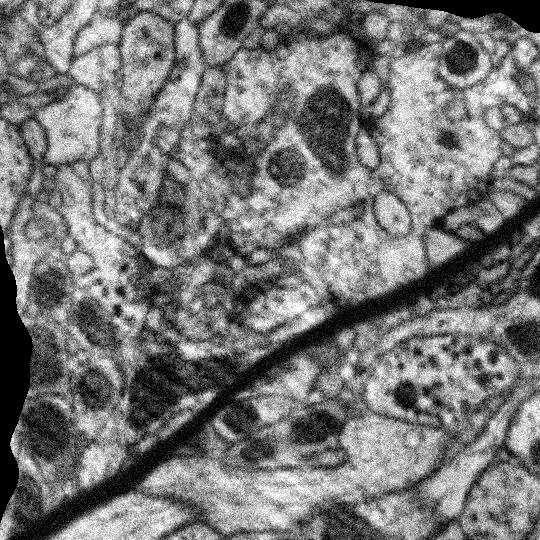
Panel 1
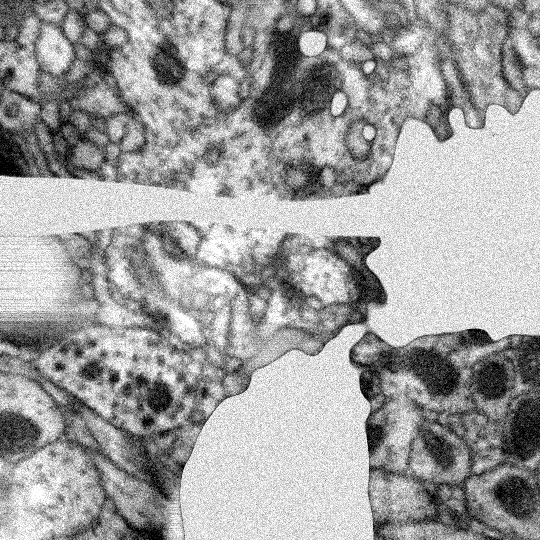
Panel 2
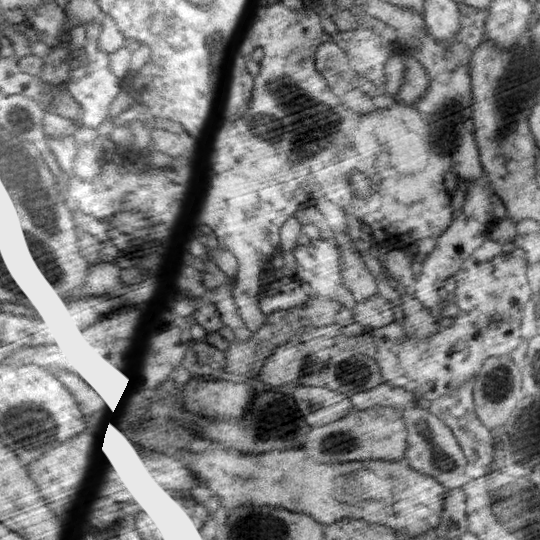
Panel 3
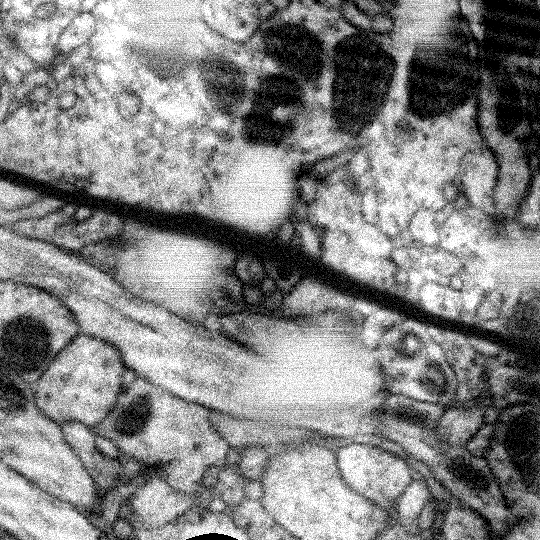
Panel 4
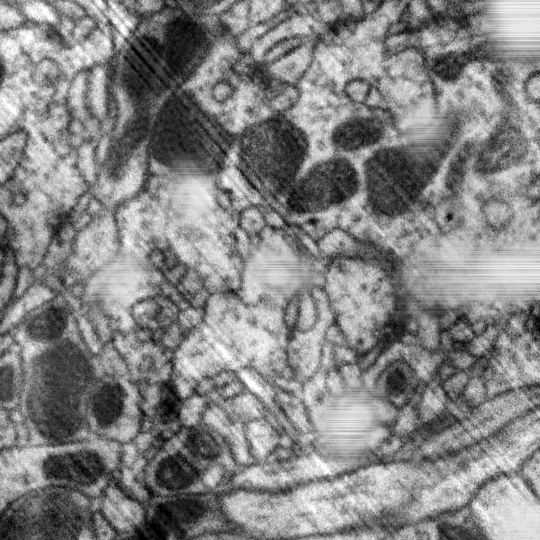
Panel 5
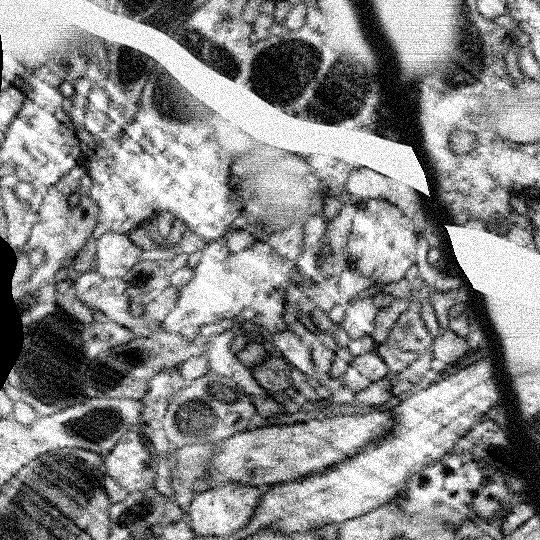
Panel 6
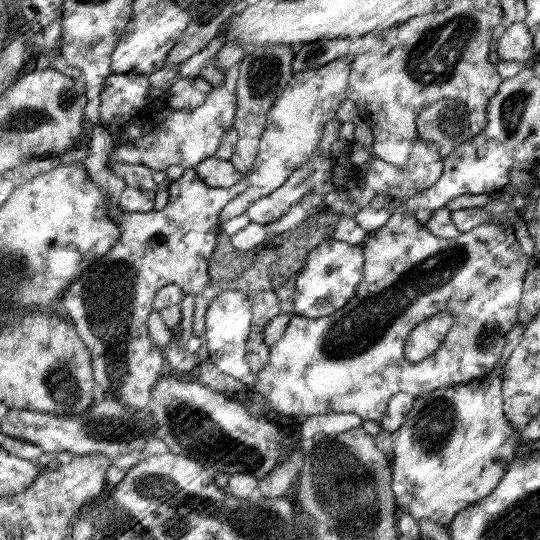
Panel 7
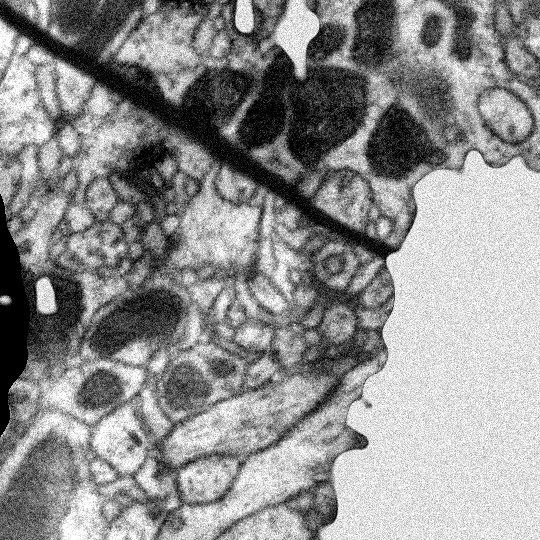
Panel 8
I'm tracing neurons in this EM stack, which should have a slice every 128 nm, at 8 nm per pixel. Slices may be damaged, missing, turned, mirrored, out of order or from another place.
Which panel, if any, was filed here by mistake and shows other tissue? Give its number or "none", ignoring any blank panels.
7

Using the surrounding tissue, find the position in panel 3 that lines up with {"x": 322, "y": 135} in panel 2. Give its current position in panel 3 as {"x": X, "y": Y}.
{"x": 326, "y": 172}

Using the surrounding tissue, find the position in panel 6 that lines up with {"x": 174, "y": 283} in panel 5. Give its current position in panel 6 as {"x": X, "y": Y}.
{"x": 164, "y": 245}

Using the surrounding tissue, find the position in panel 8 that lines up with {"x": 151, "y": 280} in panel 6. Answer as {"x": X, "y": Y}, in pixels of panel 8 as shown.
{"x": 140, "y": 232}

